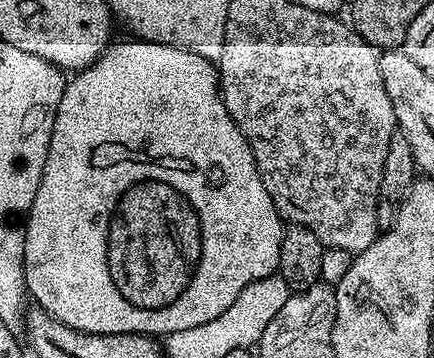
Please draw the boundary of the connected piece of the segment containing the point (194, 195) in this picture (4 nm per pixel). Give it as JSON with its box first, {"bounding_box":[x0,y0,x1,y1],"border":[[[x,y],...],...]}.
{"bounding_box":[22,40,284,339],"border":[[[115,40],[107,45],[89,67],[77,70],[66,82],[66,90],[60,99],[52,127],[44,175],[24,221],[26,238],[22,270],[26,276],[26,291],[33,304],[52,319],[85,333],[144,333],[147,337],[158,339],[176,331],[188,331],[188,327],[200,327],[200,323],[216,319],[216,315],[228,311],[228,307],[236,303],[236,295],[240,295],[244,287],[265,277],[275,276],[278,273],[284,222],[272,203],[272,195],[268,195],[268,187],[264,187],[264,179],[260,179],[256,159],[244,135],[224,107],[218,65],[204,59],[204,55],[196,55],[175,45],[129,40]]]}

